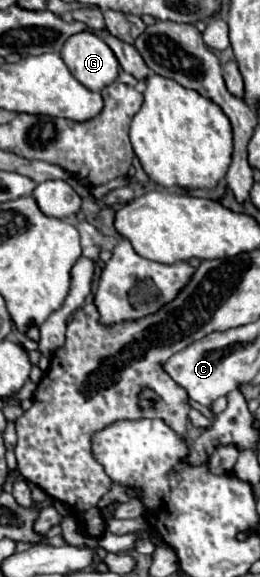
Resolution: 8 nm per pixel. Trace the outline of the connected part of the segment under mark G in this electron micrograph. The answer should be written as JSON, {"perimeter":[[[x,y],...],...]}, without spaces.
{"perimeter":[[[91,31],[69,37],[61,49],[61,57],[73,77],[91,91],[101,91],[119,75],[119,61],[115,61],[115,53]]]}

